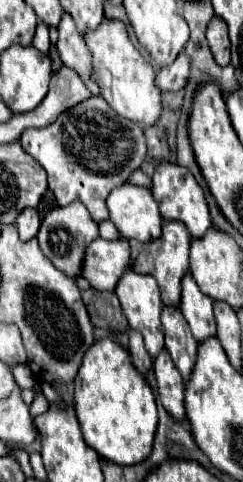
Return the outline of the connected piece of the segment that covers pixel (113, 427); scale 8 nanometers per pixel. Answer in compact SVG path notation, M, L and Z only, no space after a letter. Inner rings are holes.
M110 339L96 341L88 353L84 355L82 367L74 379L74 403L76 403L76 417L84 435L84 441L100 453L100 457L118 463L118 465L134 465L148 457L152 451L152 441L158 425L158 411L156 401L150 385L146 379L136 371L136 367L130 361L130 355L126 349L122 349L118 343Z

